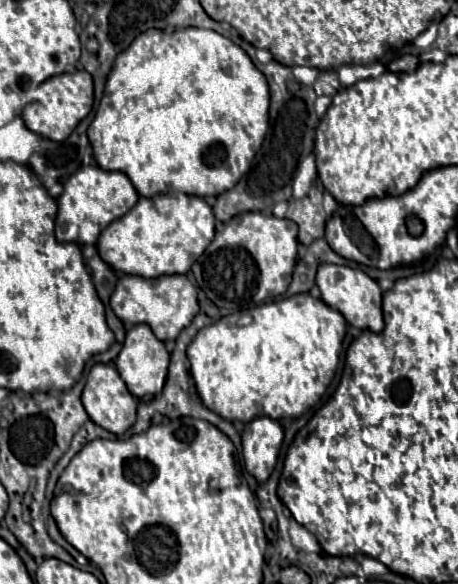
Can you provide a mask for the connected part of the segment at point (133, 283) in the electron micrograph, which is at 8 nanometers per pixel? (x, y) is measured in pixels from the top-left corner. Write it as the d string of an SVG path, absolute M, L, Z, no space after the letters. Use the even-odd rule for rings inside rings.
M122 275L110 297L110 307L124 323L146 323L160 341L176 339L198 313L196 289L186 275L160 275L154 279L138 275Z

